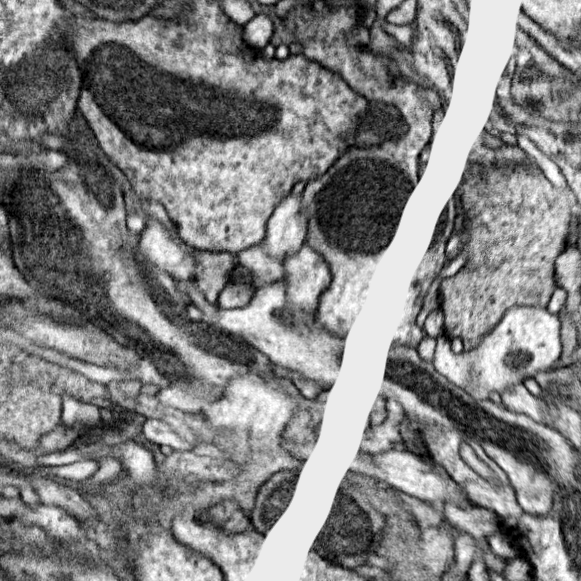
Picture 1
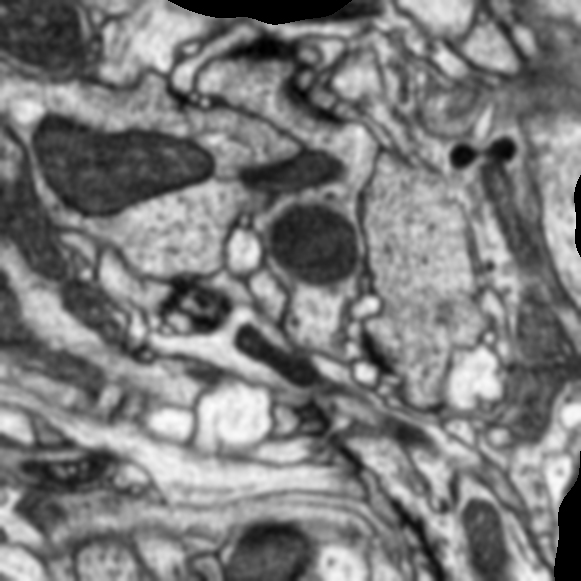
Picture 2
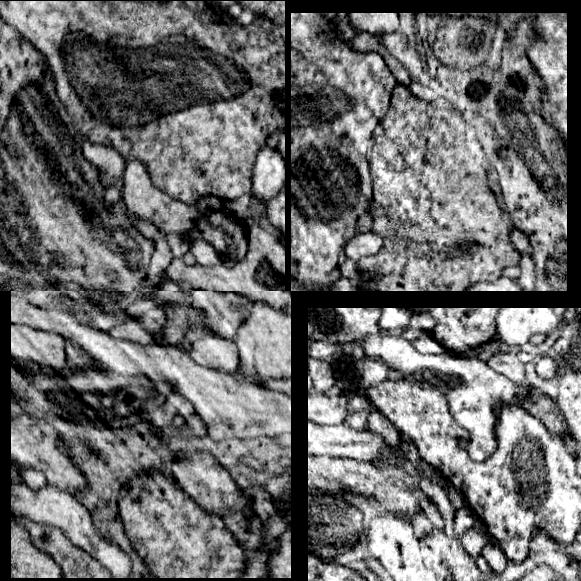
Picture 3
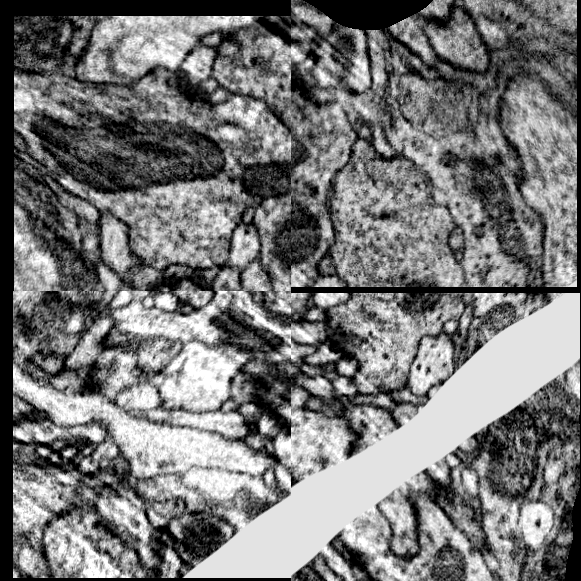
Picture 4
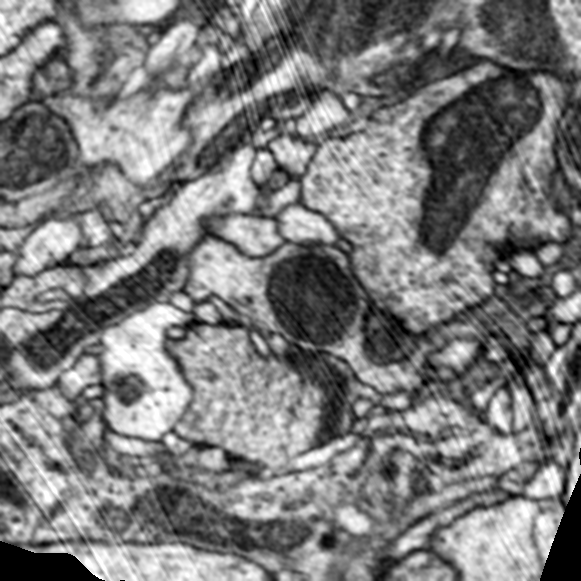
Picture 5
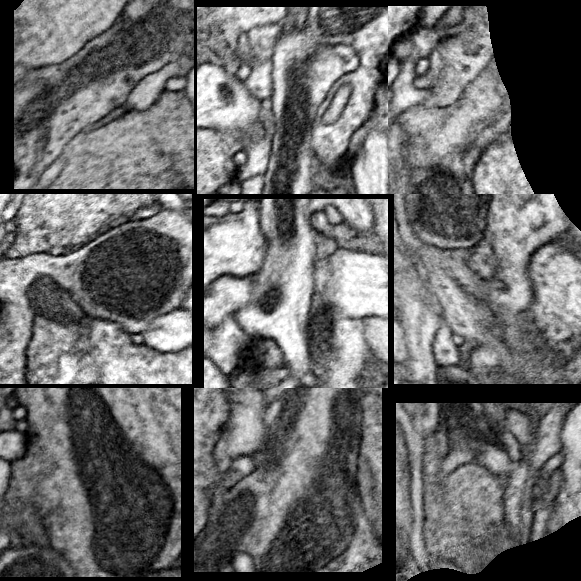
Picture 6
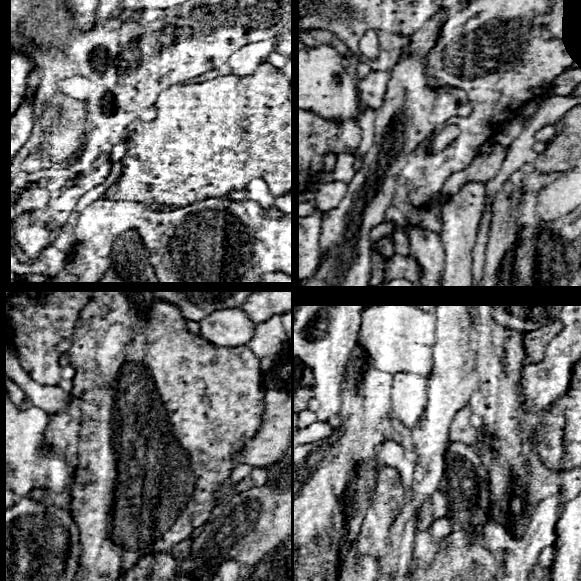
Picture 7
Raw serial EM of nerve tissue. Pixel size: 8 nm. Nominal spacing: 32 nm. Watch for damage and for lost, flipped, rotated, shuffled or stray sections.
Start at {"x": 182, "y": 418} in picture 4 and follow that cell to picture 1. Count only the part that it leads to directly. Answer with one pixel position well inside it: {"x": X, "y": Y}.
{"x": 381, "y": 439}

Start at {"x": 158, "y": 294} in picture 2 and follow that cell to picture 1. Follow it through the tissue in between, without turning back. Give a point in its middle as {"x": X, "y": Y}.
{"x": 155, "y": 245}

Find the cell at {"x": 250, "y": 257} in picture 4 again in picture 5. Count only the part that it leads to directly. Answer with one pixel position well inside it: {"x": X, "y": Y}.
{"x": 299, "y": 224}

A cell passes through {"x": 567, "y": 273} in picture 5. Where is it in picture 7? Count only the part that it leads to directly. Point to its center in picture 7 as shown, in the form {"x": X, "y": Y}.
{"x": 14, "y": 391}

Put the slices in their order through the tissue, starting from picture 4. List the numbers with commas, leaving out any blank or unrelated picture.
4, 3, 2, 7, 6, 1, 5

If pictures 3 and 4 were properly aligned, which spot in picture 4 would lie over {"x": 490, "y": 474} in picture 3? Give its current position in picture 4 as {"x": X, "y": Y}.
{"x": 410, "y": 573}

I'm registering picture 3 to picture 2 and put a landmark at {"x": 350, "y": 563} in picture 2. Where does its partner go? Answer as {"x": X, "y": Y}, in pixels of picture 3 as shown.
{"x": 401, "y": 541}

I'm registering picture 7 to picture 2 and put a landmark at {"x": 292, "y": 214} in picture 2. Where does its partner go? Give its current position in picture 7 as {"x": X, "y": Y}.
{"x": 182, "y": 274}

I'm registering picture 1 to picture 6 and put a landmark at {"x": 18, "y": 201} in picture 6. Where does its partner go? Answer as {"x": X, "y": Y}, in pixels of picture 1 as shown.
{"x": 531, "y": 152}

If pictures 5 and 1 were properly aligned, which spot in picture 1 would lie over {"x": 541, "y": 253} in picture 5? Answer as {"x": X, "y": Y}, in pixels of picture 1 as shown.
{"x": 241, "y": 19}

